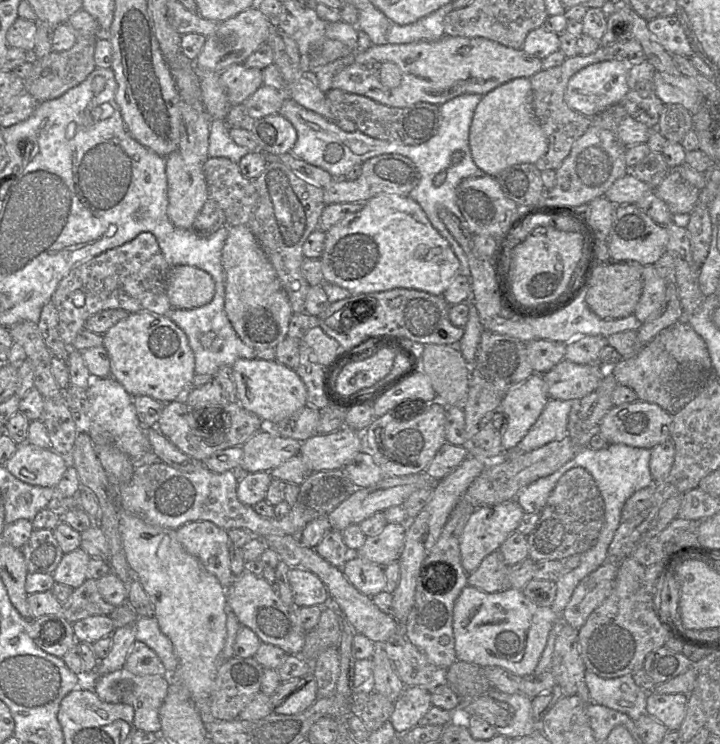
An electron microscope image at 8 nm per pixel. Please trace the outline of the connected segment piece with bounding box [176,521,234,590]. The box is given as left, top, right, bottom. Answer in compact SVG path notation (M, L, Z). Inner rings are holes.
M194 521L177 528L176 536L184 550L197 557L203 566L219 580L222 587L227 590L234 579L230 570L228 532L209 521Z

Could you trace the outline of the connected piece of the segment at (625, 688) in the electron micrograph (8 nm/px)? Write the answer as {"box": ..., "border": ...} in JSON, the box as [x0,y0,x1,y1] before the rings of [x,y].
{"box":[585,670,648,721],"border":[[[586,670],[585,683],[591,702],[624,713],[633,721],[647,714],[648,692],[636,685],[632,675],[606,679]]]}

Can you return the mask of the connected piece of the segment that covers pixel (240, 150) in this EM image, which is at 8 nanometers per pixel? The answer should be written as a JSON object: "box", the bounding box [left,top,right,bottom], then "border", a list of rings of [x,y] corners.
{"box":[208,120,250,163],"border":[[[211,120],[208,156],[225,157],[239,163],[250,150],[236,144],[229,134],[229,129],[230,126],[225,120]]]}

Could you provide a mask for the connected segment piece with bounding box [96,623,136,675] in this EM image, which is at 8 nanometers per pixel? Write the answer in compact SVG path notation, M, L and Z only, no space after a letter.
M135 623L116 628L111 634L112 646L108 656L99 660L96 674L114 672L124 667L127 656L136 641Z

